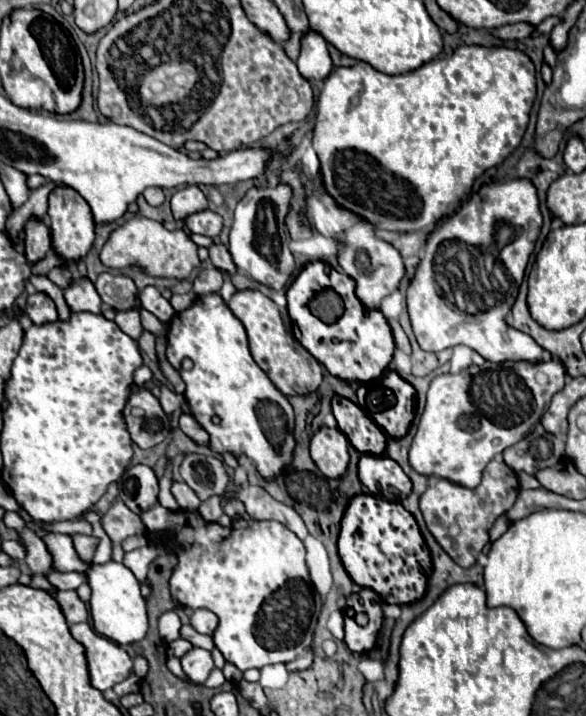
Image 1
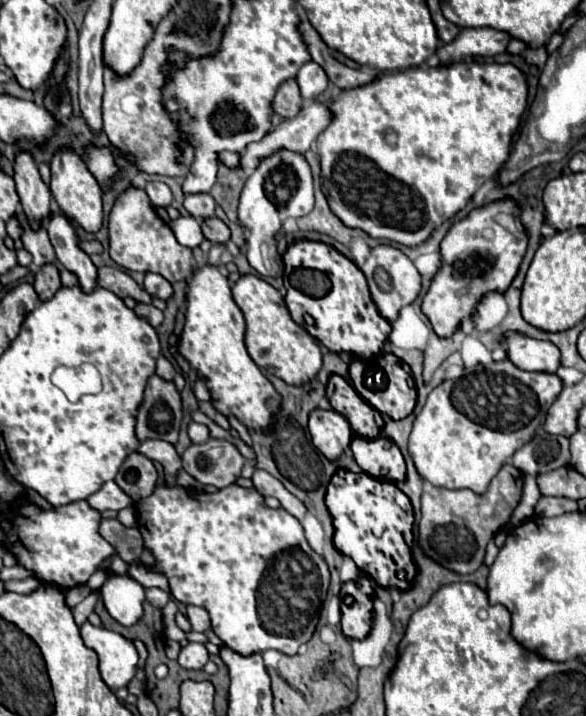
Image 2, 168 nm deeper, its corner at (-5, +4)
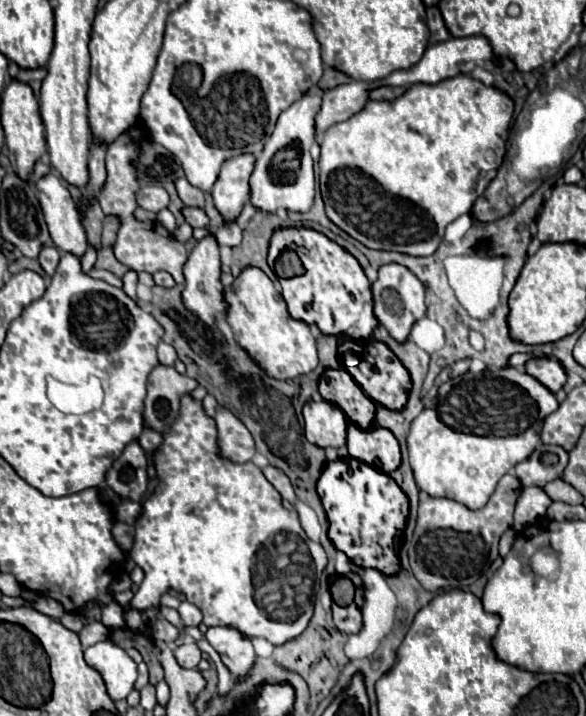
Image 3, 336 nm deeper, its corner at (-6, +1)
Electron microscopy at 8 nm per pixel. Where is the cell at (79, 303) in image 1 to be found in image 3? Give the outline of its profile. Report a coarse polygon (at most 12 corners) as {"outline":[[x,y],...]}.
{"outline":[[55,172],[35,182],[53,244],[83,256],[87,234]]}

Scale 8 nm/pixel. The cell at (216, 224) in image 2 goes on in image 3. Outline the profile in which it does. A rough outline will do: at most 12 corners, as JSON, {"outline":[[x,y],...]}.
{"outline":[[181,208],[185,222],[193,228],[209,224],[201,208]]}

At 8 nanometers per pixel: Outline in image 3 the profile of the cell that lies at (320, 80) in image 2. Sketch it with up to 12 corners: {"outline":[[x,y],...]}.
{"outline":[[319,96],[281,112],[251,174],[263,212],[309,212]]}

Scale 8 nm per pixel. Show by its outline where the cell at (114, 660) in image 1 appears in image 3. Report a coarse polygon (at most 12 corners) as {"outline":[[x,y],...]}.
{"outline":[[111,640],[85,648],[111,700],[129,696],[137,664]]}

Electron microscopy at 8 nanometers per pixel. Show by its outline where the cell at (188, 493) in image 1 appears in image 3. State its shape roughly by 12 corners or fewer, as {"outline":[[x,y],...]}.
{"outline":[[143,426],[139,444],[149,458],[153,450],[161,444],[159,432]]}

